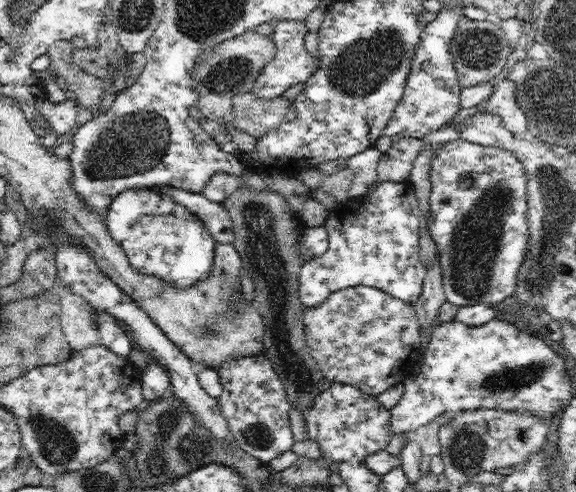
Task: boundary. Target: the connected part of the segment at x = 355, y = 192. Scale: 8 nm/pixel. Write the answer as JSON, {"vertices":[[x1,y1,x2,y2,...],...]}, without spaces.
{"vertices":[[372,146,347,159,348,167,354,170,355,175,349,191,350,198,358,199,368,195,370,186,374,184,374,180,378,176,377,168,382,153]]}

